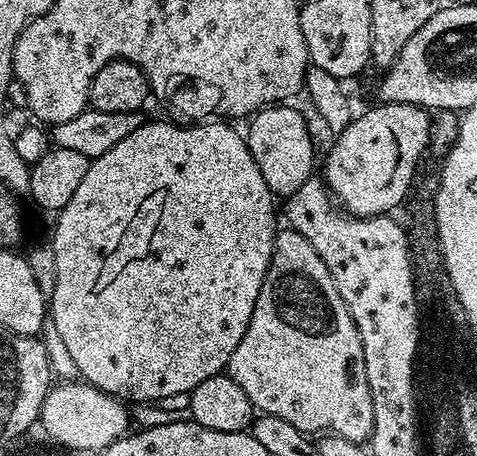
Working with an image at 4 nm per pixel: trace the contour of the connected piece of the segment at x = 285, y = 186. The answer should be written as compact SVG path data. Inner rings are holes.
M277 103L268 106L267 109L261 109L260 112L251 114L250 120L247 122L247 124L249 123L248 129L246 128L250 155L254 155L254 163L258 163L258 167L262 171L262 179L266 179L268 190L280 199L287 199L291 193L298 191L298 187L305 185L314 173L314 169L312 169L312 133L308 130L303 115L298 110L291 109L290 106L291 104L288 103Z

